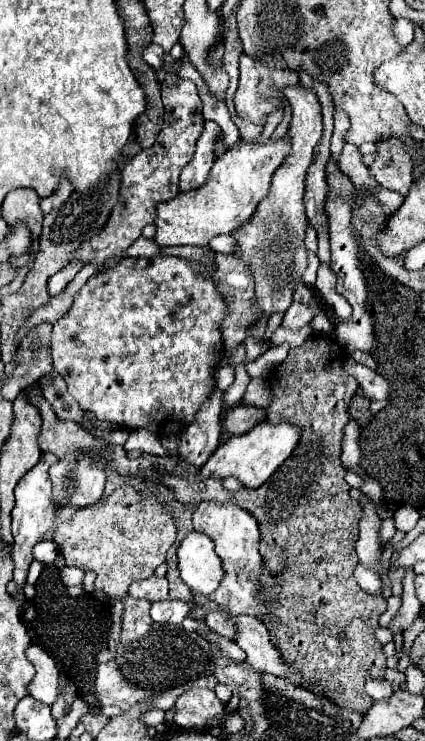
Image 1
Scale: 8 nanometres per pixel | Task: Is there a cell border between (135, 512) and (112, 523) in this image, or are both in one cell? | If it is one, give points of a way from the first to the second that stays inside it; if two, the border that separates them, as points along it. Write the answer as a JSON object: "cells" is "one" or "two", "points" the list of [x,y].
{"cells":"one","points":[[125,524]]}

